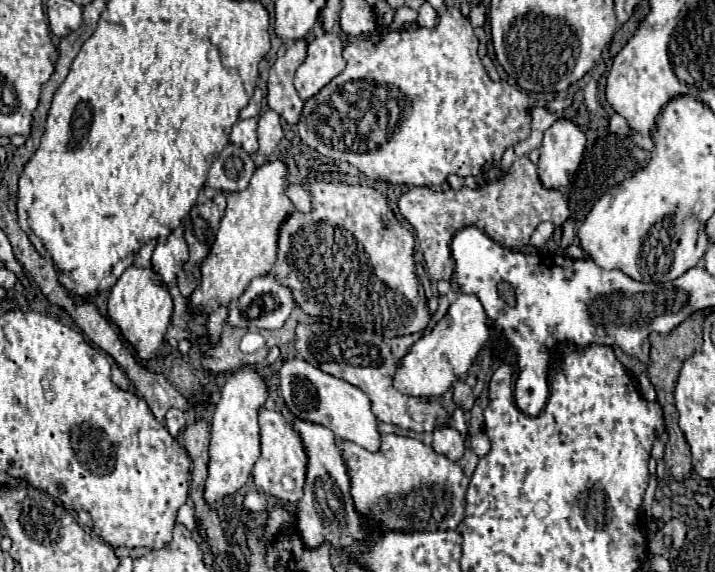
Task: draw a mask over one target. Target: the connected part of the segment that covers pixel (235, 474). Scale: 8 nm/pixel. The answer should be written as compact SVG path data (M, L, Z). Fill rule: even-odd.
M240 369L222 387L222 397L216 403L210 429L208 447L208 479L204 487L204 499L216 503L228 495L238 493L246 487L250 471L260 457L260 433L258 433L258 411L268 399L268 387L262 377L254 371Z

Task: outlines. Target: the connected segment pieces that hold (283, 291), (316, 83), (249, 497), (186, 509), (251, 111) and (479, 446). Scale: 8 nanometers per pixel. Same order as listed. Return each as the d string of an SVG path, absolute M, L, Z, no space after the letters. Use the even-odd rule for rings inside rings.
M270 273L248 285L244 295L228 311L226 321L238 329L280 329L292 309L290 289L282 287Z
M324 33L308 43L308 55L296 69L294 87L298 95L306 101L316 95L326 83L330 83L344 67L346 61L342 57L340 35Z
M248 491L244 495L244 503L242 503L248 511L266 511L268 509L268 503L266 503L266 497L262 493L256 493L256 491Z
M182 505L182 507L178 509L178 517L176 517L176 521L178 521L178 523L182 523L182 525L186 525L190 531L194 531L194 529L196 529L194 509L192 509L190 505Z
M254 89L254 95L250 99L250 103L240 111L240 117L246 119L246 117L256 117L260 113L260 101L262 101L262 91L260 89Z
M481 432L471 438L471 447L479 458L490 451L491 443L485 433Z

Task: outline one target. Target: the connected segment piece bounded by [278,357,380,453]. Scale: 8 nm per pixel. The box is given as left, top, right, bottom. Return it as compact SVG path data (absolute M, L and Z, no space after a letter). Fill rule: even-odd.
M300 357L286 359L282 363L278 375L280 375L280 389L284 395L286 407L296 417L324 425L334 435L348 439L372 453L376 453L380 449L380 433L376 427L378 421L370 409L370 399L362 389L358 389L338 377L332 377L332 375L320 371L318 367L312 367L310 363L306 363Z

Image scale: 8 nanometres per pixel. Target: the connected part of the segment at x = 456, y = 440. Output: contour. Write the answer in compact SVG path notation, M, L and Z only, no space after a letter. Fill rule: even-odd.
M442 425L440 429L434 431L432 447L436 453L448 457L450 461L460 461L460 457L464 455L464 449L466 449L462 435L450 425Z

